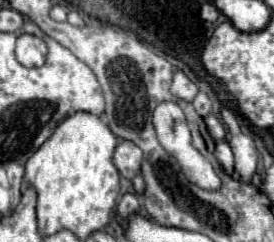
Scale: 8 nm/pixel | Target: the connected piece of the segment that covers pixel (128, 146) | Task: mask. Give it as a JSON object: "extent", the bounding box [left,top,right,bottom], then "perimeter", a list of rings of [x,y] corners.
{"extent":[113,141,143,179],"perimeter":[[[121,141],[113,153],[113,163],[119,169],[119,173],[123,177],[133,179],[135,175],[141,173],[141,161],[143,161],[143,153],[137,145],[133,145],[131,141]]]}

